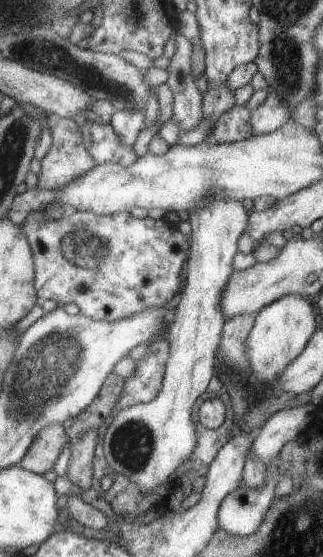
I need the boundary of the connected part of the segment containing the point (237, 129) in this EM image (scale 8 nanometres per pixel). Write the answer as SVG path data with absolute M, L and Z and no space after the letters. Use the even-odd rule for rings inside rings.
M233 105L210 128L209 135L222 142L233 143L252 136L249 125L250 112L244 107Z

